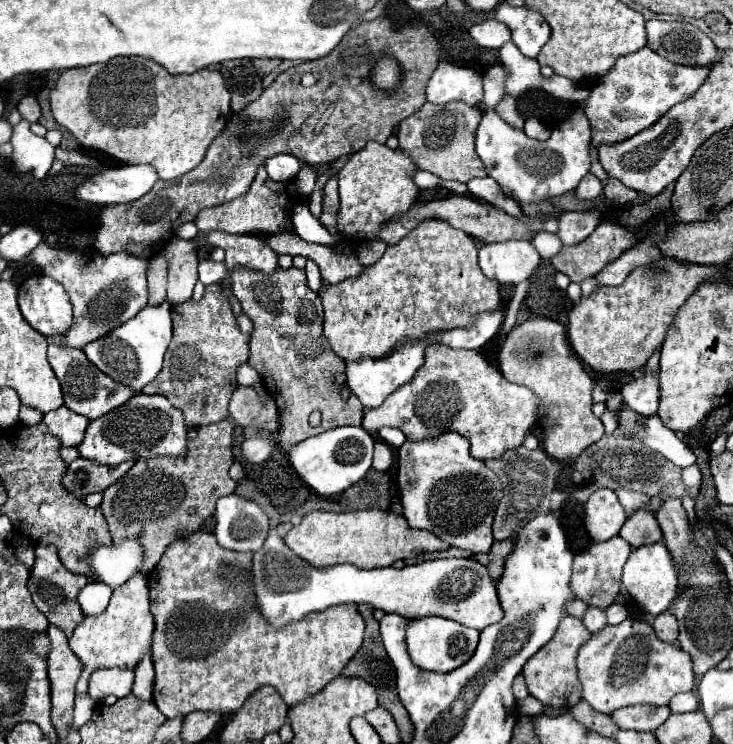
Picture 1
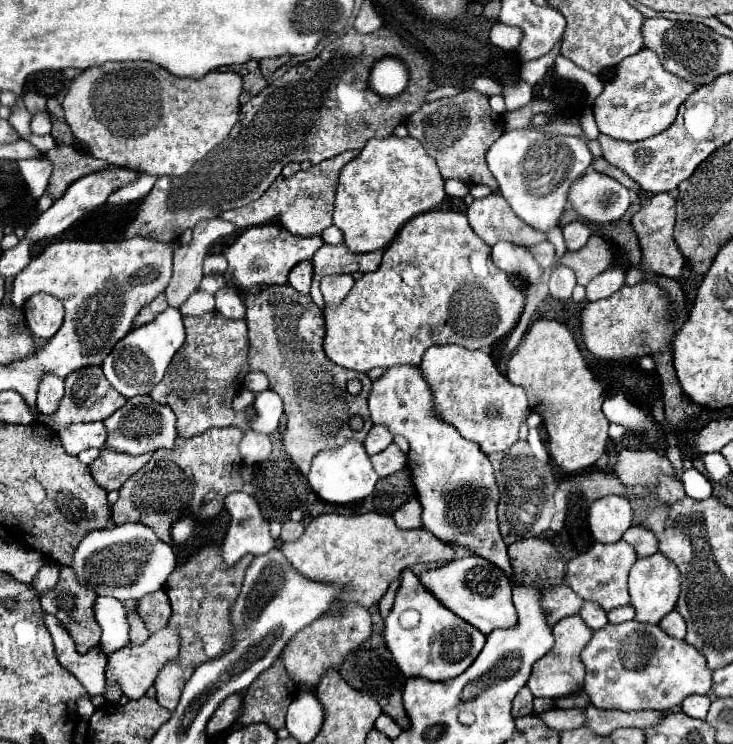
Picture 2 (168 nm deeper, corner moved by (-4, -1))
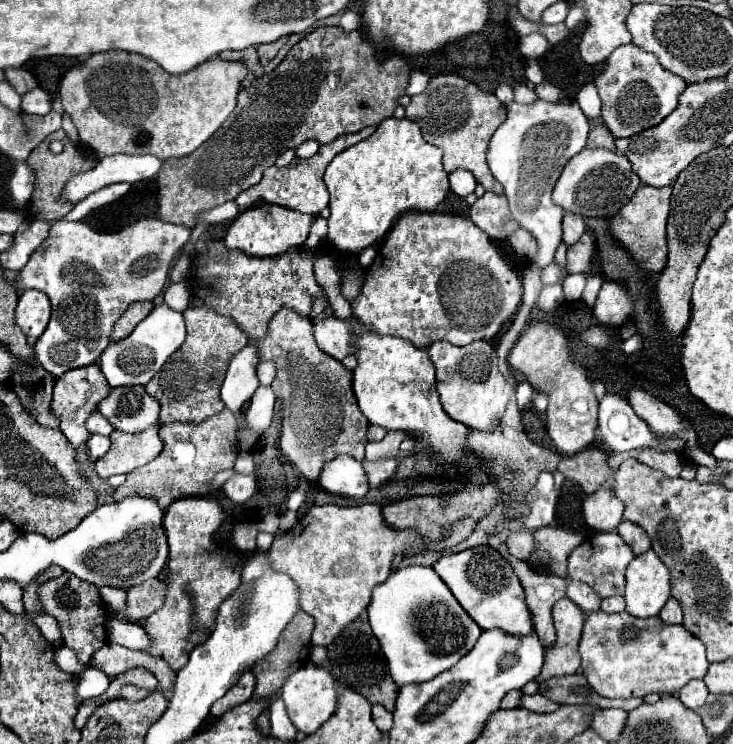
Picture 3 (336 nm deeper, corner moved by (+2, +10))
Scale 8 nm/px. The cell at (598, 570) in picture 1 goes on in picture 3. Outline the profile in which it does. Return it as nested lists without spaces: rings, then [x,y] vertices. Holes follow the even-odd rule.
[[[612,530],[604,534],[596,534],[590,540],[582,542],[568,558],[568,576],[572,580],[586,582],[600,598],[622,596],[624,594],[624,572],[628,564],[634,560],[632,548],[622,540],[622,536]]]

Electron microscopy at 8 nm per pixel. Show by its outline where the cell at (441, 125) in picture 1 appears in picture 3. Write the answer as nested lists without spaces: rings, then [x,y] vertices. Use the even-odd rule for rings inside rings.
[[[444,74],[436,76],[428,82],[426,90],[422,94],[416,94],[410,98],[410,104],[406,106],[406,118],[414,120],[424,138],[444,150],[444,170],[450,174],[454,170],[470,170],[478,184],[482,184],[488,192],[504,194],[502,184],[492,176],[486,152],[490,144],[490,136],[496,132],[496,128],[506,120],[506,106],[488,92],[482,92],[476,84],[464,80],[456,74]]]

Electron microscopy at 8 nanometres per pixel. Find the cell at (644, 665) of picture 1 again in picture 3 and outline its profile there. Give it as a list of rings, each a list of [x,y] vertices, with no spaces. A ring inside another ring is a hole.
[[[602,610],[586,614],[584,632],[580,640],[580,656],[582,656],[582,674],[586,676],[588,684],[604,698],[634,698],[646,696],[652,692],[670,694],[680,690],[694,678],[704,678],[708,672],[710,662],[706,660],[704,644],[690,634],[684,626],[670,626],[662,622],[658,616],[654,618],[634,618],[628,612],[606,614]]]

